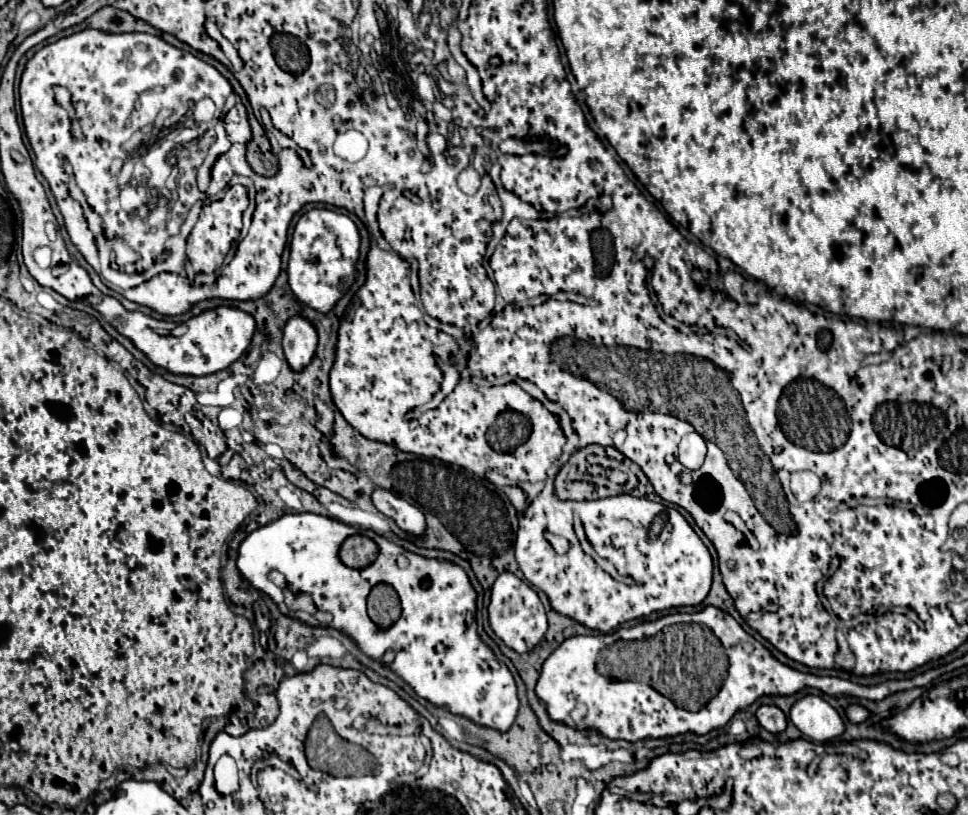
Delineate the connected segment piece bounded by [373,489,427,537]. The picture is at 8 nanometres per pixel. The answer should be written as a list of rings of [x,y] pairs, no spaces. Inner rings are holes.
[[[377,489],[373,493],[373,505],[389,519],[393,519],[397,523],[399,529],[403,529],[405,533],[413,535],[413,537],[423,537],[427,531],[427,523],[425,523],[425,515],[409,505],[407,501],[403,501],[401,497],[393,495],[391,491],[383,491]]]

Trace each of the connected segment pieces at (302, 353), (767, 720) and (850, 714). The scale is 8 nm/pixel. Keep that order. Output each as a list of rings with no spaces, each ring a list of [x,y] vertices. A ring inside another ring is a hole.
[[[303,317],[289,319],[285,325],[285,335],[283,335],[283,353],[289,367],[295,373],[303,371],[313,361],[315,349],[317,349],[315,327]]]
[[[761,705],[757,711],[757,721],[773,735],[779,735],[787,729],[787,719],[785,719],[783,711],[773,705]]]
[[[859,704],[849,706],[846,708],[845,712],[848,721],[851,721],[851,723],[865,722],[872,715],[867,709]]]

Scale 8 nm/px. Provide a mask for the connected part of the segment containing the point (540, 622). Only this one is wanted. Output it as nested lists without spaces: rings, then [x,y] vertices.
[[[501,573],[495,579],[487,615],[489,615],[489,625],[495,631],[495,635],[509,649],[513,649],[517,653],[529,653],[531,649],[535,649],[541,643],[543,635],[547,633],[547,617],[545,617],[543,603],[539,601],[537,593],[525,581],[515,577],[513,573]]]

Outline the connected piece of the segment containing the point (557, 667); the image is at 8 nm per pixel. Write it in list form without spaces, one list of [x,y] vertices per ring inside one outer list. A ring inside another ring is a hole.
[[[705,607],[697,613],[677,613],[677,615],[667,615],[661,617],[659,621],[653,623],[641,623],[631,629],[619,629],[615,633],[605,633],[605,635],[577,635],[571,639],[565,639],[543,663],[535,693],[539,701],[547,707],[547,715],[553,723],[561,723],[573,729],[593,729],[599,735],[607,739],[623,739],[629,743],[641,741],[641,739],[665,739],[665,737],[675,737],[683,733],[695,733],[695,735],[707,735],[709,731],[725,727],[731,717],[753,705],[759,697],[763,695],[781,695],[789,697],[805,687],[813,687],[823,691],[829,697],[861,697],[861,699],[871,699],[871,701],[881,701],[891,693],[913,689],[913,687],[925,687],[937,677],[945,673],[947,667],[937,667],[931,671],[925,671],[921,675],[915,675],[911,679],[903,681],[885,681],[873,687],[857,685],[839,677],[819,677],[811,673],[801,673],[795,671],[783,663],[779,663],[771,653],[757,641],[753,639],[729,613],[717,609],[717,607]],[[675,623],[699,623],[709,627],[715,637],[723,643],[727,657],[729,657],[729,675],[727,683],[723,683],[723,691],[715,699],[707,703],[701,711],[683,711],[675,707],[667,697],[657,693],[645,683],[639,681],[609,681],[607,677],[599,675],[595,671],[595,659],[603,647],[613,643],[615,639],[632,641],[651,637],[659,631],[663,631],[669,625]]]

